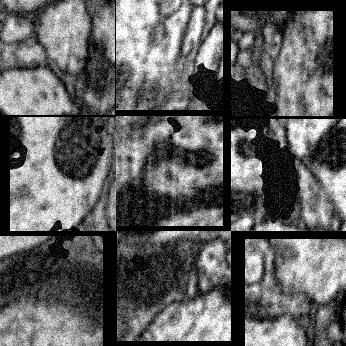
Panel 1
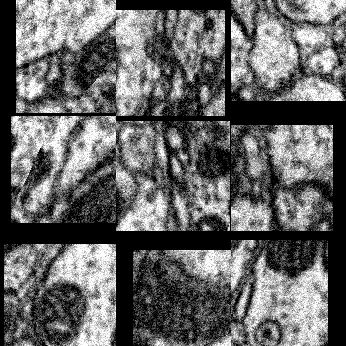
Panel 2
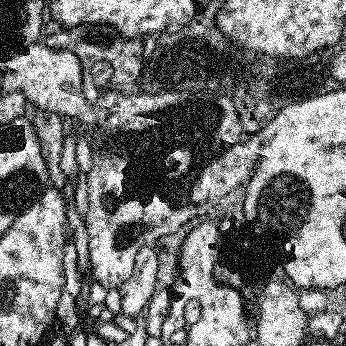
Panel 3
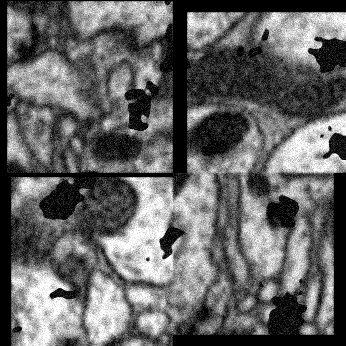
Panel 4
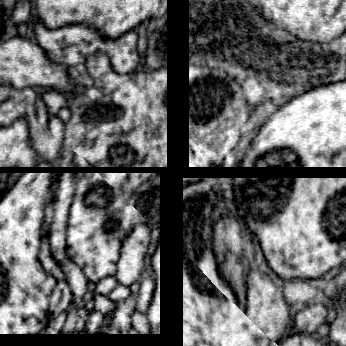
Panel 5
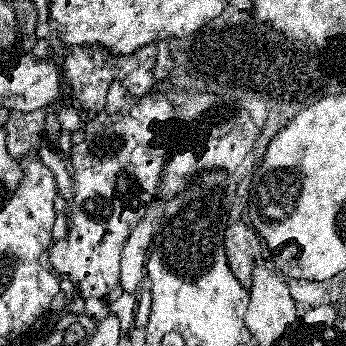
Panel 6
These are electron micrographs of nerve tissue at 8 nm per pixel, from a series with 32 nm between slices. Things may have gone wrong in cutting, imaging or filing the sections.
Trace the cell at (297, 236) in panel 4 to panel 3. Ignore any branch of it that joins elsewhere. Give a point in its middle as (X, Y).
(136, 294)

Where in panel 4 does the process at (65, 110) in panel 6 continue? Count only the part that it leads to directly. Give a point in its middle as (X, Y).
(68, 127)

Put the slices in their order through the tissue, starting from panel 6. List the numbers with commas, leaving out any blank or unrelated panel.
6, 2, 5, 4, 1, 3

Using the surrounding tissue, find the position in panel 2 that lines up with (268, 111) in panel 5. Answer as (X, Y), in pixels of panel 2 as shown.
(51, 253)

